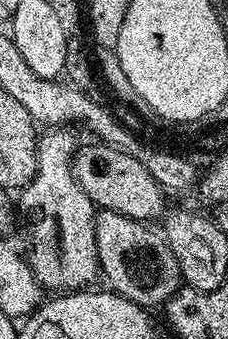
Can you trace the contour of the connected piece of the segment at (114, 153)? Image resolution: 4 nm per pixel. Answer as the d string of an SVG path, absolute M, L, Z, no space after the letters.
M83 144L74 154L74 178L94 205L99 210L116 211L147 223L154 223L158 216L161 218L167 212L167 194L162 185L148 173L148 167L144 167L140 159L110 145L93 144Z

